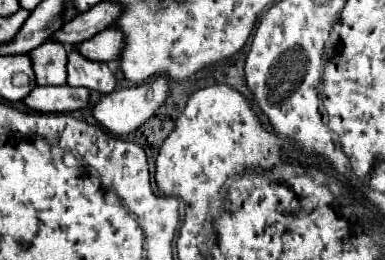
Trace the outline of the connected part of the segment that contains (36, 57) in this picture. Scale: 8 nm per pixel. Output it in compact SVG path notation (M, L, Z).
M45 41L35 51L29 51L37 85L65 85L67 49L61 43Z

